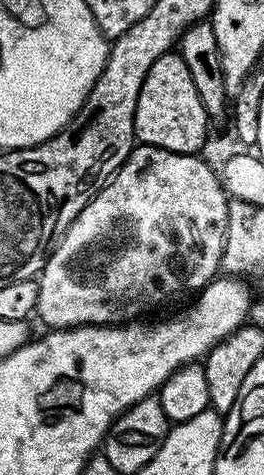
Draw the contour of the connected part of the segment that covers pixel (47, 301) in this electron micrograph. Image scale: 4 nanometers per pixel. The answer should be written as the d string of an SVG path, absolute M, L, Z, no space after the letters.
M135 146L124 165L115 171L112 178L99 191L94 194L80 209L80 213L72 221L72 225L64 232L62 238L55 242L50 255L46 258L46 264L37 276L38 306L37 318L42 318L47 328L50 329L73 329L75 327L105 327L117 325L133 320L145 307L154 307L157 303L166 303L169 299L182 299L185 295L193 296L203 291L211 281L219 274L222 265L222 254L226 244L226 230L228 229L228 209L230 199L217 170L210 168L198 155L185 155L169 151L163 147Z

